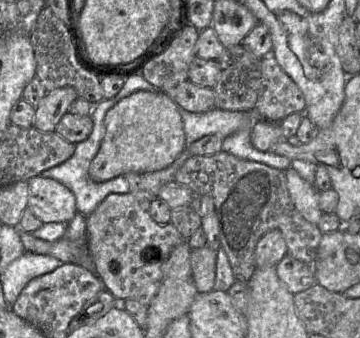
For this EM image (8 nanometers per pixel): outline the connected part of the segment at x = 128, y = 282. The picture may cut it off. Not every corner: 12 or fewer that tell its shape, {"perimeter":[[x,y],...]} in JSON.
{"perimeter":[[144,192],[86,217],[91,267],[117,299],[147,307],[185,241]]}

